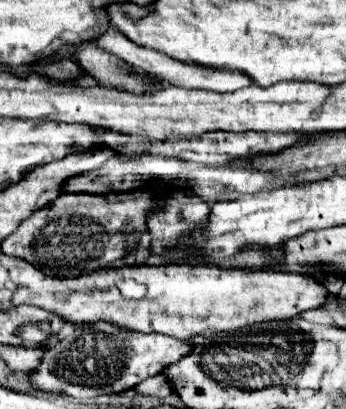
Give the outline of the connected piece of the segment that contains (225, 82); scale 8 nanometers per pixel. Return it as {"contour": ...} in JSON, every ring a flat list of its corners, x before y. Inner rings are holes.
{"contour":[[110,27,102,37,96,39,96,47,102,49,102,51,112,53,114,57,122,59,124,63,130,63,136,69,142,69,142,71,146,71,150,75,156,75,158,79,162,79,170,85,184,87,184,89,206,89,206,91,216,91,216,93,232,93,232,91,238,91,242,87,252,85,252,79,248,75,242,75,242,71,236,71,236,69,210,69,210,67,202,67,202,65,194,65,194,63,176,61,168,55,162,55,160,51,146,49,146,47,140,47,140,45,132,43,128,37,124,37,114,27]]}

